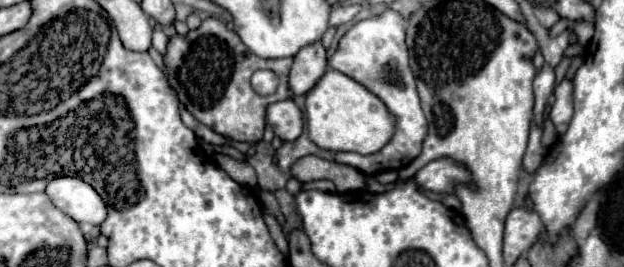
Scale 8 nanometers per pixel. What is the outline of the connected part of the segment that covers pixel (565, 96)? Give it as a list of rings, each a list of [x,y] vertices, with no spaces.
[[[567,79],[555,87],[555,103],[551,107],[549,117],[559,135],[565,133],[565,127],[569,127],[569,119],[573,115],[573,95],[571,93],[573,93],[573,85]]]

